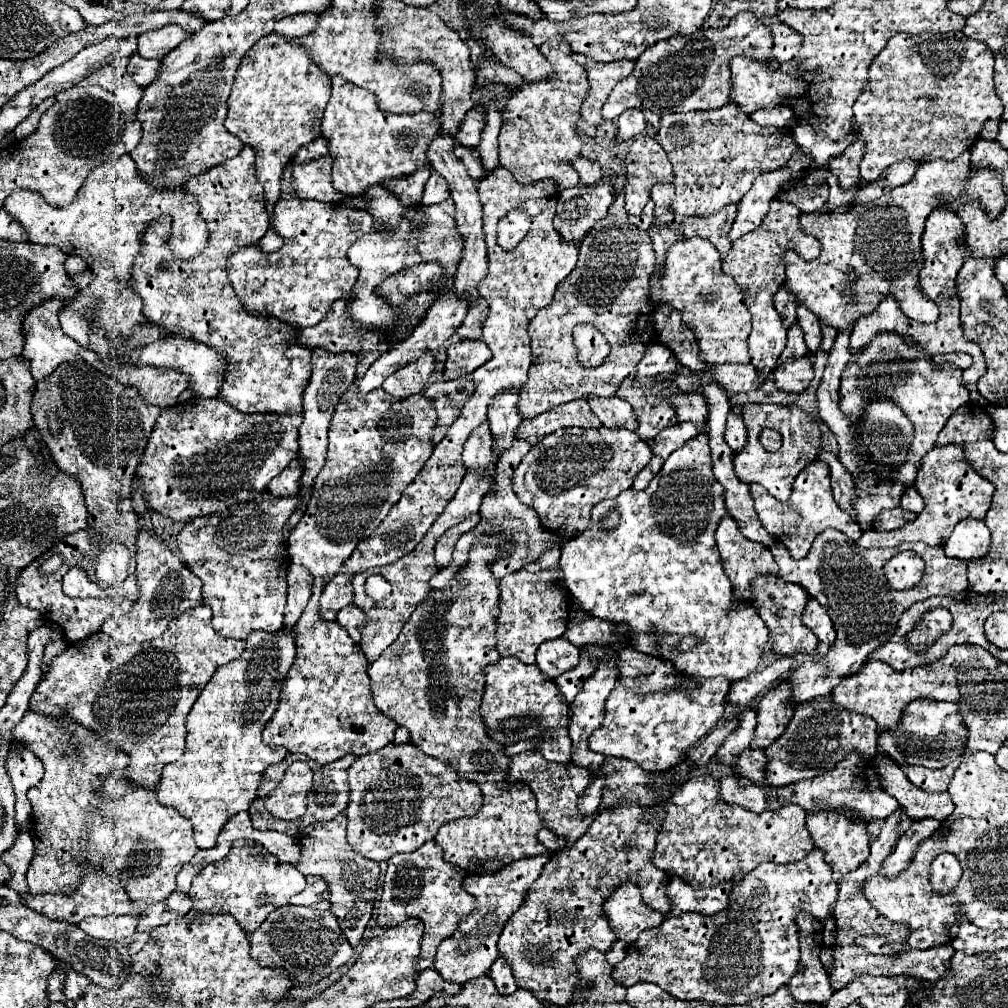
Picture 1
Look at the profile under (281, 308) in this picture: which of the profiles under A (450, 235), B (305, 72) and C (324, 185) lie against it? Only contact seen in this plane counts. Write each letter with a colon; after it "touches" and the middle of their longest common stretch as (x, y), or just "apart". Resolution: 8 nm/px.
A: touches (354, 242)
B: touches (280, 193)
C: touches (308, 198)

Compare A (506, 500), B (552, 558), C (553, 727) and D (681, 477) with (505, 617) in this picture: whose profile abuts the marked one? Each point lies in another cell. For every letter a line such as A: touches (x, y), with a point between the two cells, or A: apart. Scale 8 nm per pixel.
A: touches (510, 573)
B: touches (539, 569)
C: touches (519, 659)
D: touches (564, 581)

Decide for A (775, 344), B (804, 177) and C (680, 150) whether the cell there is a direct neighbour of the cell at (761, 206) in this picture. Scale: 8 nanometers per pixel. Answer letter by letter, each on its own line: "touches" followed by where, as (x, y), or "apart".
A: touches (759, 225)
B: touches (790, 179)
C: touches (765, 173)

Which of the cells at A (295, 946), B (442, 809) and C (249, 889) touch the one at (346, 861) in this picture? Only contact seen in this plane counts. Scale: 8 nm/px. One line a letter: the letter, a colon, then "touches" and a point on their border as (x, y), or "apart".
A: touches (340, 928)
B: touches (352, 846)
C: touches (301, 871)

